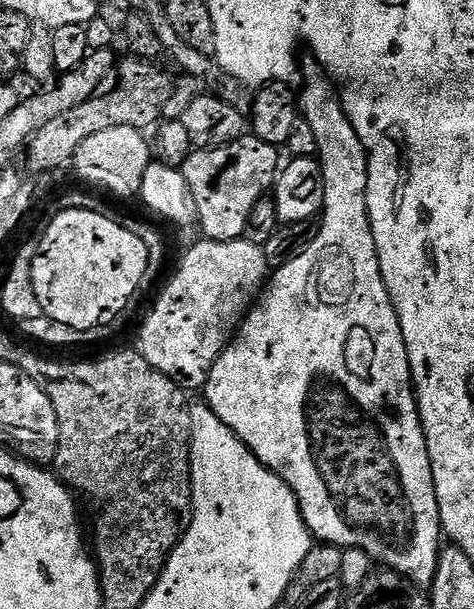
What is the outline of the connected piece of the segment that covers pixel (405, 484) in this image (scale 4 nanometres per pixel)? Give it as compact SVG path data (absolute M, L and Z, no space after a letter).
M303 57L300 62L300 78L302 74L302 94L300 90L300 106L304 111L305 121L312 124L312 132L316 132L316 148L318 163L322 165L326 187L324 188L324 204L316 240L300 252L288 264L273 271L251 311L242 319L238 333L234 335L226 351L216 360L210 373L210 379L204 387L205 405L210 407L216 416L265 464L272 473L280 476L292 488L311 535L319 543L343 548L363 550L379 567L395 570L398 574L414 583L415 586L429 588L434 582L438 555L444 549L444 531L440 520L440 508L436 500L436 488L432 480L432 464L428 456L428 444L424 436L422 421L418 415L418 399L414 396L414 383L410 372L410 361L404 344L404 336L400 328L400 320L396 316L396 308L388 296L388 288L384 284L384 276L380 272L380 260L376 252L376 240L372 236L372 224L368 212L368 180L370 179L370 158L366 154L364 144L356 140L356 122L346 111L342 103L343 95L329 74L314 61L313 57Z

